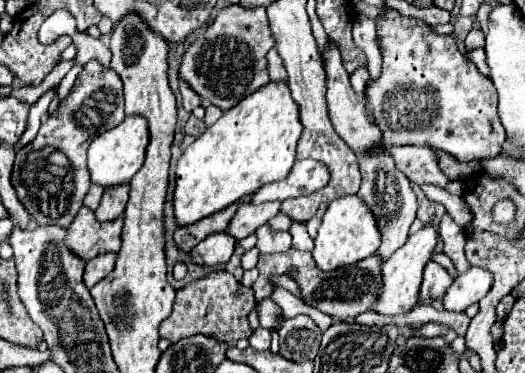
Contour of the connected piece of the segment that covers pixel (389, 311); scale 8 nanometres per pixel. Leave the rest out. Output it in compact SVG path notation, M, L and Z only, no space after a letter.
M423 227L417 233L411 233L407 243L393 253L383 265L381 265L381 289L377 293L377 299L369 307L369 311L375 311L379 315L403 315L409 313L417 301L419 301L419 287L421 287L421 275L425 263L431 259L431 253L437 245L437 233L433 227Z

